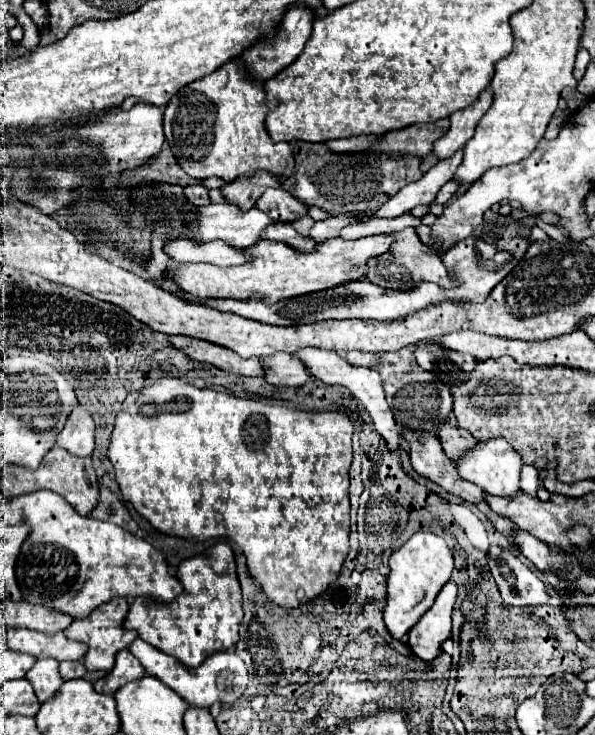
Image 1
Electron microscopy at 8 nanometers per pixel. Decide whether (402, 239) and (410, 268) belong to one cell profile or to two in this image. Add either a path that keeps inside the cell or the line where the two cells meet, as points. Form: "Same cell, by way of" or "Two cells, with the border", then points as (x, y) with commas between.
Same cell, by way of (407, 254)

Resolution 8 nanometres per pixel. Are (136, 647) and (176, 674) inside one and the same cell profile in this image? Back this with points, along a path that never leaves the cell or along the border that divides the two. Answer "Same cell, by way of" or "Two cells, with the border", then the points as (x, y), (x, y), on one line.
Same cell, by way of (156, 669)

